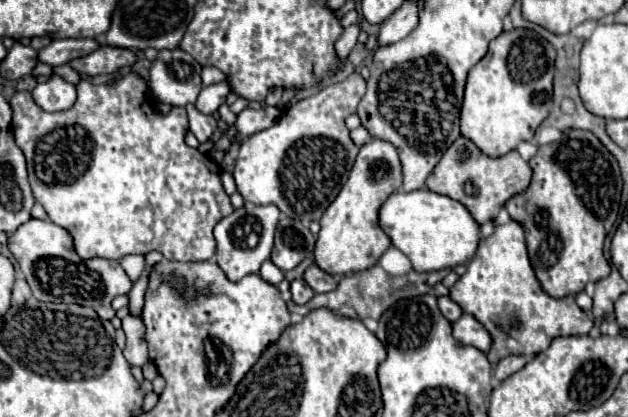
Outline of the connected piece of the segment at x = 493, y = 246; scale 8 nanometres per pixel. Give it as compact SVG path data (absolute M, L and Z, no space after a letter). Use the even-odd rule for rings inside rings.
M516 221L496 227L496 231L478 245L466 273L454 287L450 287L450 299L458 303L464 313L476 317L476 321L480 321L490 333L492 347L486 357L494 365L508 355L524 355L532 359L548 349L556 337L588 335L594 327L590 313L582 311L572 295L552 299L542 291L528 261L522 225Z

